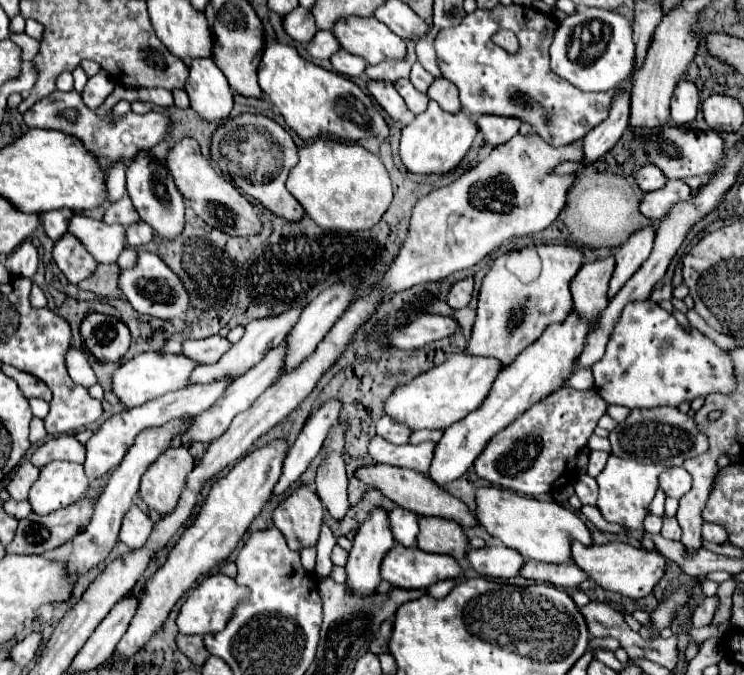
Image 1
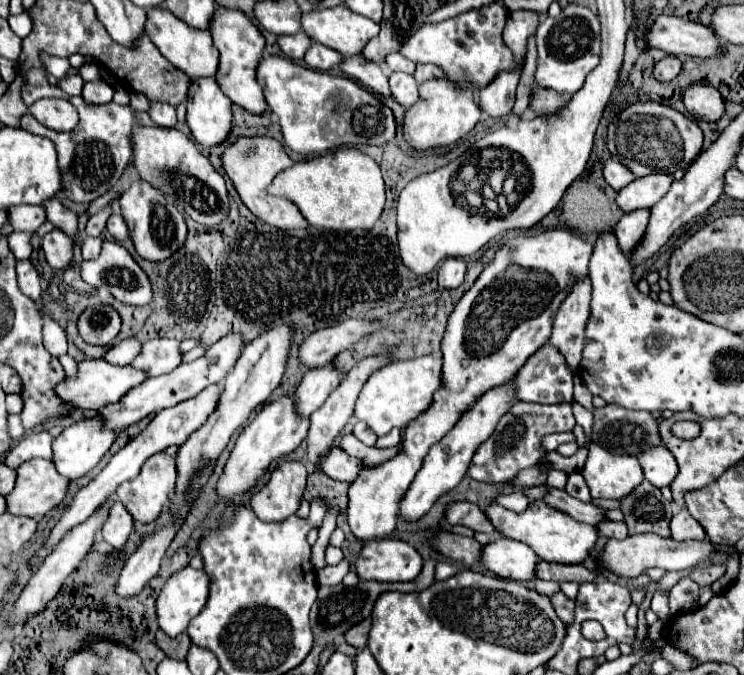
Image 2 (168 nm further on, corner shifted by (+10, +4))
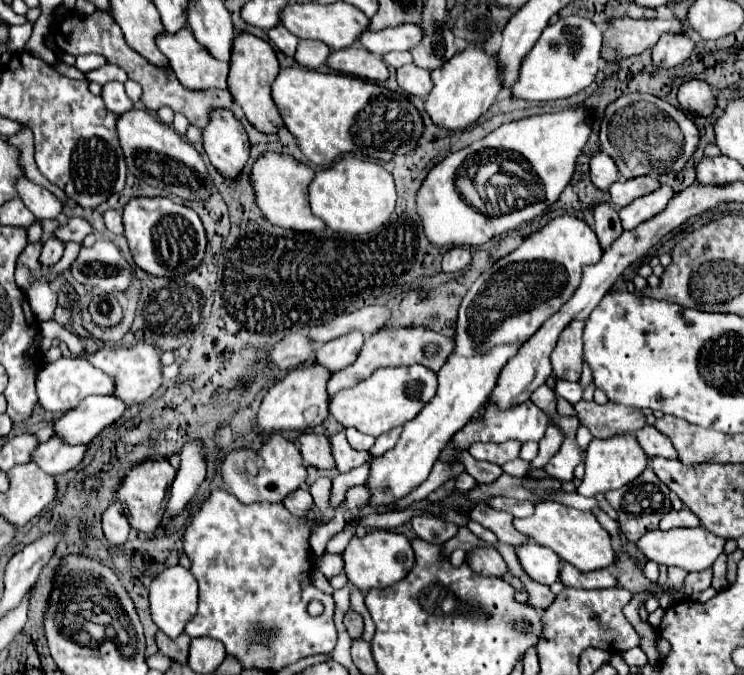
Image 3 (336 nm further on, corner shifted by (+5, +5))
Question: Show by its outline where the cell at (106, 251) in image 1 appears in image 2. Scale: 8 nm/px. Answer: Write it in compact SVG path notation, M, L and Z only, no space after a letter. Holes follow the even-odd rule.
M52 197L52 201L44 201L44 213L50 223L54 223L58 229L62 229L68 237L74 239L76 235L76 225L78 225L78 215L70 209L66 209L58 197Z

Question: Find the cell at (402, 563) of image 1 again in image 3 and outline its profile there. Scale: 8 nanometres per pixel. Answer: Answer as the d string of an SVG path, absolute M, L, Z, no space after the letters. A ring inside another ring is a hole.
M373 530L367 532L363 538L353 536L343 552L343 560L349 582L359 590L371 590L371 588L387 588L393 586L397 580L403 580L415 566L415 552L407 536L387 530Z

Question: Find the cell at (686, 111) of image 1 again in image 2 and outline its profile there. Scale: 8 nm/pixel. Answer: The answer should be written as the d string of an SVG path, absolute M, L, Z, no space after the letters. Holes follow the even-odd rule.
M668 55L668 57L660 59L660 61L654 65L654 73L652 73L652 75L654 75L658 81L670 81L670 79L674 79L674 77L680 73L680 69L682 69L682 61L680 61L678 57Z

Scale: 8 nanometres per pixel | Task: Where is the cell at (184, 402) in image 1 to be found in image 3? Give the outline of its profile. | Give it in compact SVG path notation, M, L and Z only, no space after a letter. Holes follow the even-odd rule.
M53 436L47 442L43 442L41 448L37 448L37 452L33 454L33 460L45 472L57 476L77 468L83 462L87 450L89 450L89 444L67 444L63 438Z

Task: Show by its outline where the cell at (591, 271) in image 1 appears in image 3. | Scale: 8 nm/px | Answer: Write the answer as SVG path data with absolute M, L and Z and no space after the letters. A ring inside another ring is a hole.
M573 320L563 328L559 342L551 354L553 374L569 382L577 382L583 368L583 328L585 320Z

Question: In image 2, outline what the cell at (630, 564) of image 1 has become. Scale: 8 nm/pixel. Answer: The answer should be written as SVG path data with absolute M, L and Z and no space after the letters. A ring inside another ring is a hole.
M642 533L642 535L626 537L624 541L610 539L602 551L602 567L612 569L616 575L624 575L624 577L638 577L648 567L660 567L664 571L684 571L698 565L706 557L710 557L712 551L714 551L714 545L708 539L674 541L672 537L660 537L656 533Z

